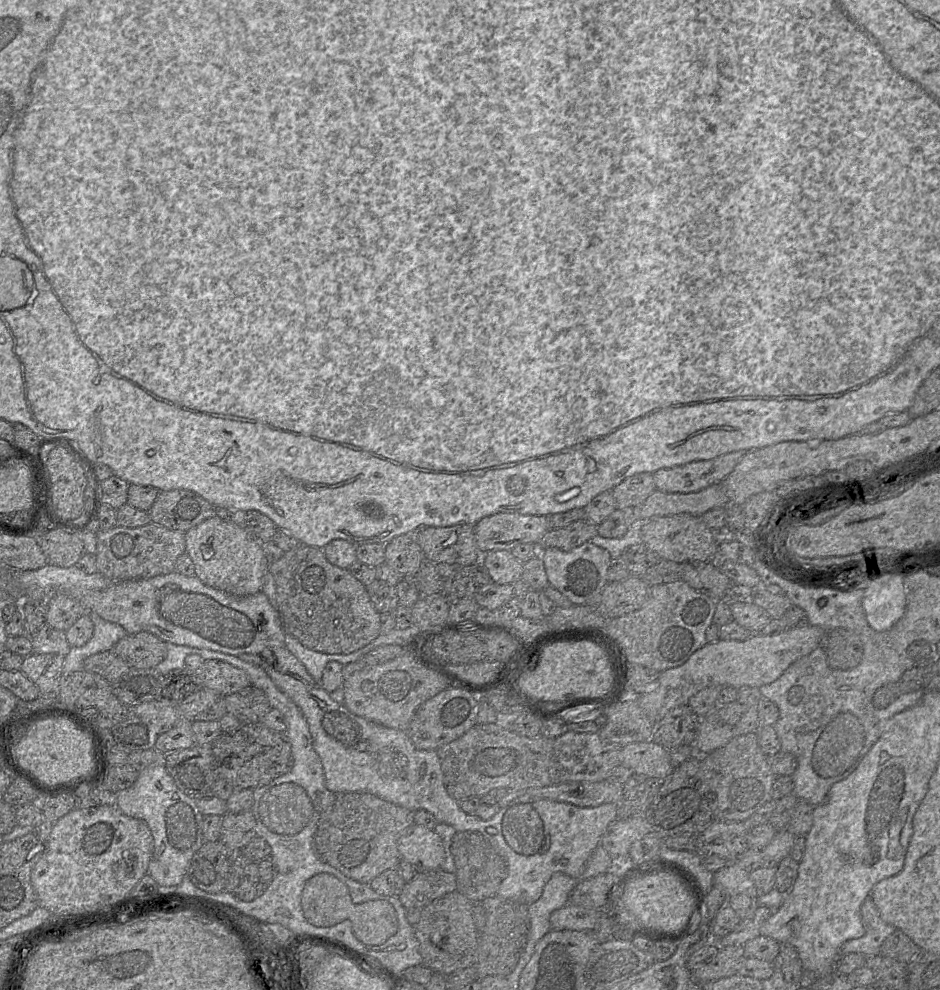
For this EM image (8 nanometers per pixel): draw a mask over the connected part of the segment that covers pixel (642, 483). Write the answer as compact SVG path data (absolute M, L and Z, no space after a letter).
M652 473L630 476L612 489L616 509L638 506L655 490Z

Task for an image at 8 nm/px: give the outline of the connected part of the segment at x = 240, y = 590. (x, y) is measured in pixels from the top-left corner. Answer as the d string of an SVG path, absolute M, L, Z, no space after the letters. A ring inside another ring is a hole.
M215 515L185 533L185 553L194 565L194 575L205 585L236 597L261 591L265 574L269 571L261 542L246 526L240 526Z

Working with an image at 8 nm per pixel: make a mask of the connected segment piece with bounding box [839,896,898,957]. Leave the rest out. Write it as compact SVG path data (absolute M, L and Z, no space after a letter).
M870 896L862 903L860 913L865 934L860 938L844 942L839 949L839 957L850 953L862 954L865 957L879 955L884 940L898 930L881 918L880 912Z

